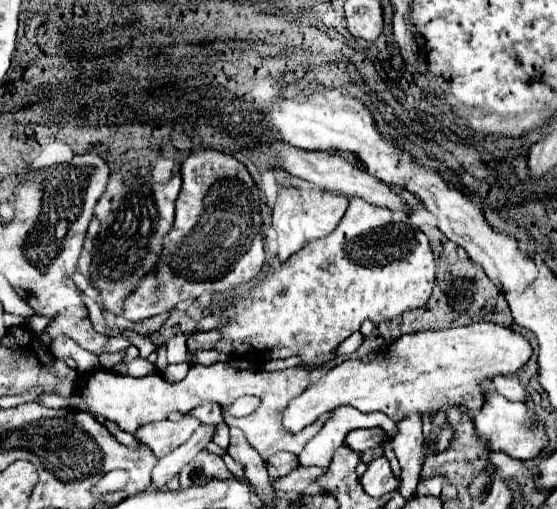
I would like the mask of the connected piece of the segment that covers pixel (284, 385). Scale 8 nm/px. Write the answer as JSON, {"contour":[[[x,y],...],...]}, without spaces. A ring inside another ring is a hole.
{"contour":[[[231,364],[193,366],[189,370],[189,374],[185,376],[185,380],[179,384],[163,382],[161,374],[133,378],[133,376],[119,376],[119,374],[111,374],[105,370],[97,370],[95,374],[91,374],[87,378],[85,384],[87,384],[87,388],[85,388],[83,400],[87,402],[89,412],[103,414],[111,422],[117,422],[121,426],[121,430],[131,432],[131,434],[135,434],[135,430],[143,424],[165,420],[167,414],[171,414],[171,412],[187,414],[189,410],[193,410],[205,402],[215,402],[223,408],[223,420],[227,422],[227,426],[237,426],[243,430],[249,444],[261,454],[263,460],[269,460],[277,452],[301,454],[307,440],[311,440],[325,426],[325,422],[331,418],[331,414],[319,416],[319,422],[309,424],[307,428],[303,428],[297,434],[291,434],[283,428],[281,416],[283,416],[283,410],[287,408],[289,400],[299,396],[311,384],[311,376],[309,376],[309,370],[305,366],[297,366],[297,368],[289,368],[289,370],[281,370],[281,372],[237,370]],[[241,394],[253,394],[261,400],[259,408],[245,418],[237,418],[229,414],[229,406]]]}

